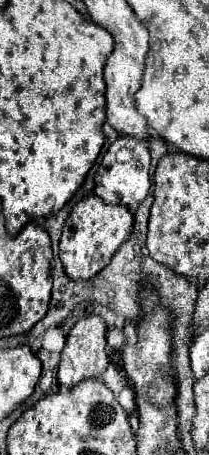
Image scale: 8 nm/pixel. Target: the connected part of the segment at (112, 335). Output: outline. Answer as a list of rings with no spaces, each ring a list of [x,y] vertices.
[[[110,329],[108,331],[108,345],[112,349],[122,349],[122,345],[126,345],[126,333],[124,333],[124,329],[122,331],[120,329]]]

